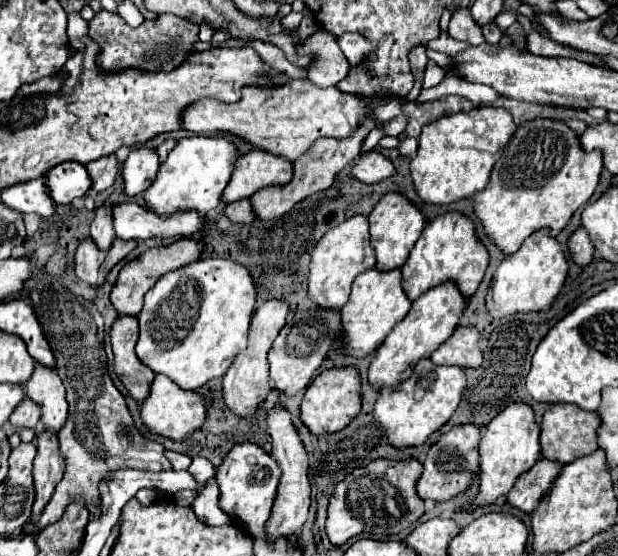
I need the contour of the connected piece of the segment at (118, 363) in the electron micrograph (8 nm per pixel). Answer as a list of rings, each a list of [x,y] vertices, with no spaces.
[[[118,317],[112,325],[112,351],[114,351],[114,371],[128,389],[128,393],[142,403],[150,395],[150,385],[156,373],[146,367],[134,353],[138,341],[138,319]]]

